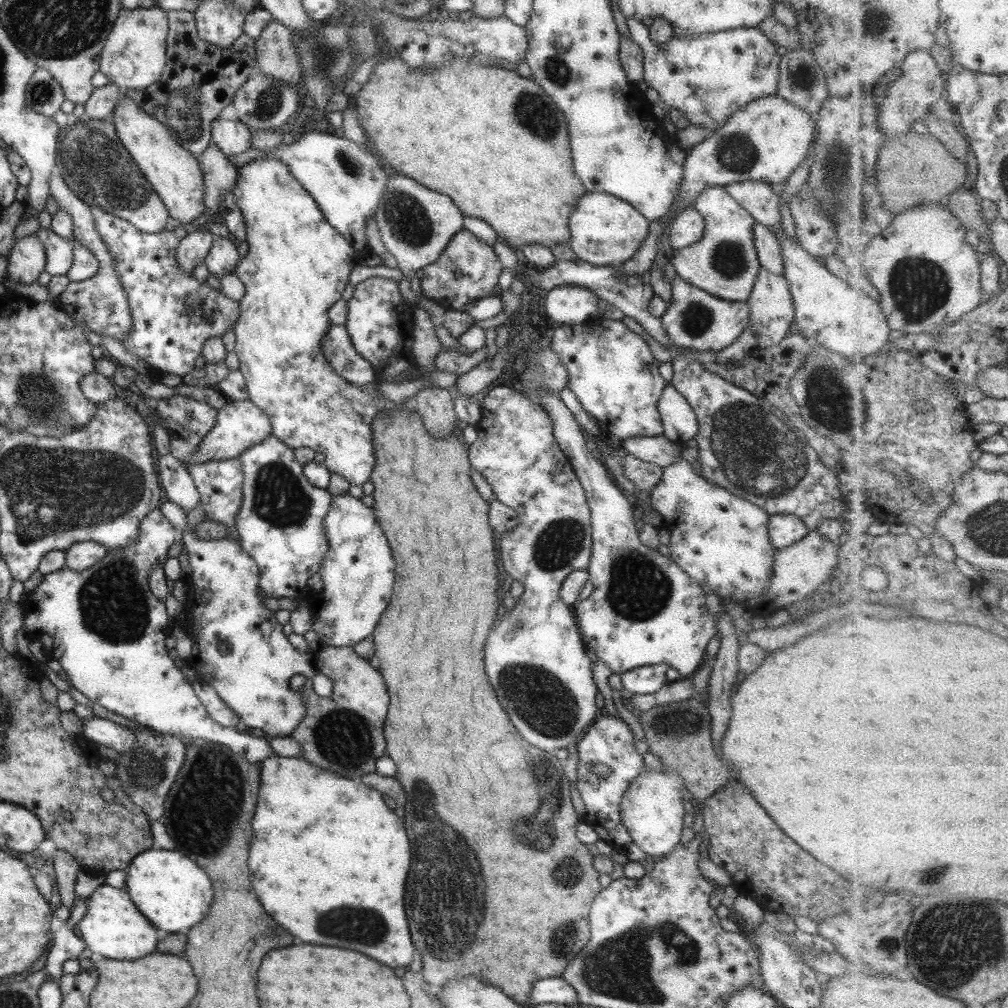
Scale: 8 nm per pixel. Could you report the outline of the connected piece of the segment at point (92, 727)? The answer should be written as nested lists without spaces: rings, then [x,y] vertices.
[[[94,715],[91,719],[83,718],[81,736],[93,743],[113,748],[117,753],[129,752],[136,745],[128,728]]]

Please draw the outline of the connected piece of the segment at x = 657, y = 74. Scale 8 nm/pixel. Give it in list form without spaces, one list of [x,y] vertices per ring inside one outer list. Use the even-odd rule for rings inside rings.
[[[632,16],[625,18],[625,26],[630,34],[630,39],[639,46],[644,59],[643,59],[643,78],[646,86],[653,88],[658,92],[658,98],[660,102],[663,102],[665,106],[669,108],[675,108],[679,112],[684,114],[691,126],[699,126],[703,130],[707,130],[710,133],[719,129],[730,117],[731,113],[742,109],[748,102],[757,100],[761,97],[771,96],[776,94],[776,86],[778,79],[778,64],[780,61],[780,56],[775,53],[776,46],[760,31],[757,27],[739,27],[732,28],[731,30],[720,30],[719,32],[703,33],[703,34],[692,34],[691,36],[680,36],[680,38],[672,38],[669,42],[665,42],[663,46],[655,46],[653,42],[650,41],[648,27],[646,27],[647,21],[641,19],[640,17]]]

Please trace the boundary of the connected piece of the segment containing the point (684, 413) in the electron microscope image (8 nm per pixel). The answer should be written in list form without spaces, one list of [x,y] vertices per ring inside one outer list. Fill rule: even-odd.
[[[669,382],[663,387],[656,406],[664,428],[662,435],[667,440],[686,443],[695,436],[698,429],[695,413]]]

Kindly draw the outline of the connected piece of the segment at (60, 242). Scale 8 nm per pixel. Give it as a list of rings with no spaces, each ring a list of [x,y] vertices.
[[[39,227],[33,234],[43,243],[45,249],[44,272],[51,276],[67,275],[71,267],[73,247],[70,240],[57,236],[51,229]]]

